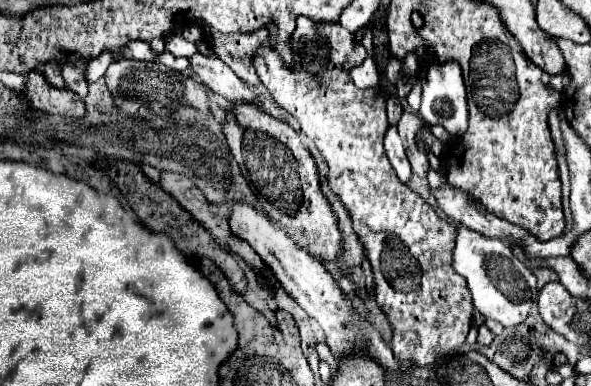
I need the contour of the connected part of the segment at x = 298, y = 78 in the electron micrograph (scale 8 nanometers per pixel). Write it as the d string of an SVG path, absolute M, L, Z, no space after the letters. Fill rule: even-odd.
M299 17L291 45L295 49L295 71L289 71L283 61L279 61L279 57L267 49L255 59L257 75L273 99L299 121L301 131L317 145L325 163L329 165L329 187L349 209L353 229L367 249L367 259L373 267L377 305L381 311L385 311L395 329L391 341L395 357L401 361L413 359L415 367L433 365L437 359L451 355L465 343L473 319L471 295L467 293L465 281L451 269L451 253L455 247L457 229L449 221L441 219L431 205L427 205L417 193L407 189L399 177L395 177L395 171L383 153L383 133L389 127L385 115L385 91L355 89L355 85L351 85L349 69L367 57L365 47L355 43L353 33L343 29L339 23L313 25L313 21Z

